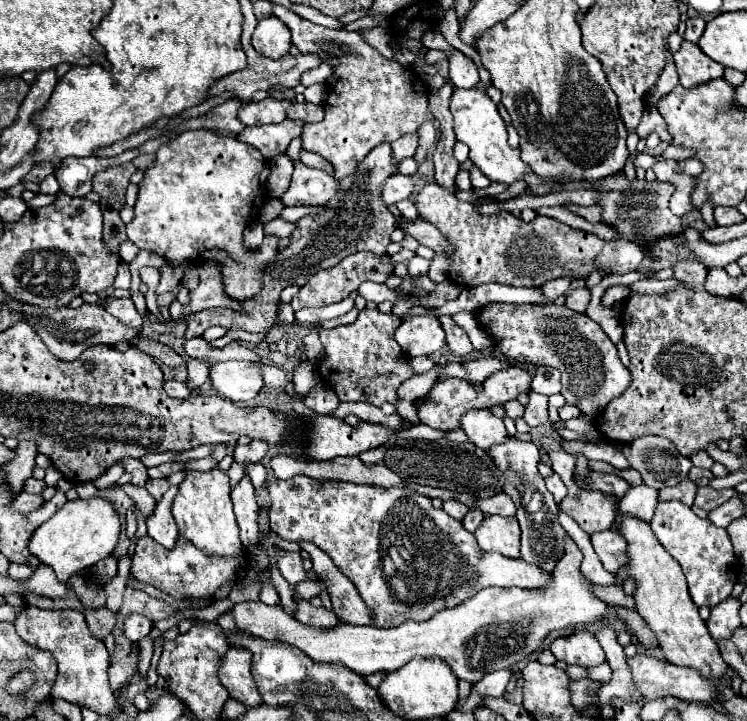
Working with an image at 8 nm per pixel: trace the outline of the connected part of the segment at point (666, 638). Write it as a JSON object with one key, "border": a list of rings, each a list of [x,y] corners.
{"border":[[[625,520],[621,536],[627,540],[627,552],[629,552],[627,564],[631,568],[629,576],[635,578],[637,582],[635,590],[637,612],[659,636],[665,660],[677,666],[695,668],[707,680],[713,682],[721,680],[721,676],[727,670],[727,664],[719,656],[719,648],[711,638],[705,622],[699,618],[699,610],[689,596],[687,582],[683,572],[679,570],[679,564],[675,564],[675,560],[667,556],[665,548],[655,540],[655,536],[651,536],[649,524],[639,524],[639,520]]]}

